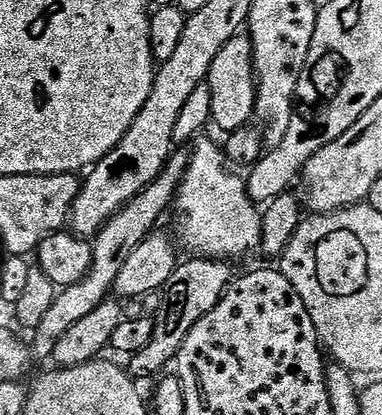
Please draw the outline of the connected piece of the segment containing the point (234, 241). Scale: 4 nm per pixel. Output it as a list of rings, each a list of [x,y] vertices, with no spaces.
[[[204,151],[193,158],[190,163],[190,173],[185,174],[180,183],[179,192],[174,200],[174,211],[177,211],[176,223],[180,226],[179,242],[201,256],[211,260],[235,261],[239,255],[261,246],[263,237],[263,218],[261,208],[248,195],[248,185],[243,178],[235,175],[237,172],[231,166],[220,167],[220,159],[212,151]]]

